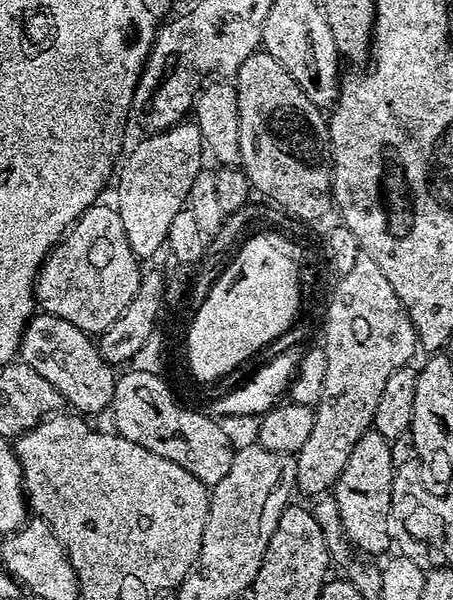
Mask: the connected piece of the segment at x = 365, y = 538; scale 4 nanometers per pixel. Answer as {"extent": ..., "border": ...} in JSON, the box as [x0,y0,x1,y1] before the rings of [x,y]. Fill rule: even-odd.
{"extent":[333,428,395,556],"border":[[[372,428],[353,444],[349,460],[345,460],[345,468],[333,487],[337,512],[341,512],[341,524],[347,538],[356,550],[364,554],[379,556],[386,546],[392,545],[391,534],[387,531],[387,517],[395,467],[390,441]]]}

